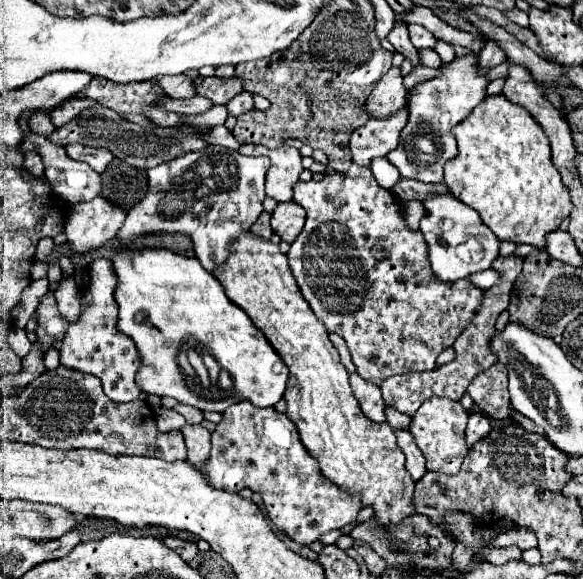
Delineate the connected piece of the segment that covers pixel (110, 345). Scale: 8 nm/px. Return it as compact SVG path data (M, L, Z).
M95 259L89 267L89 275L91 285L81 295L81 319L77 323L69 323L59 349L59 363L67 369L99 377L105 395L117 403L135 401L137 397L141 397L141 391L137 391L135 383L137 349L127 335L121 335L117 331L117 303L113 299L117 277L113 275L111 261Z

